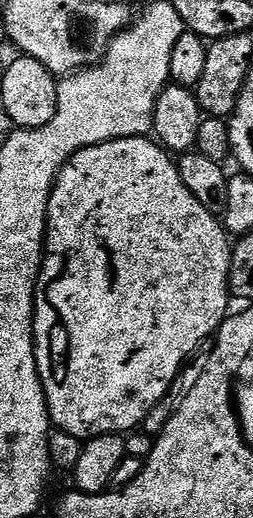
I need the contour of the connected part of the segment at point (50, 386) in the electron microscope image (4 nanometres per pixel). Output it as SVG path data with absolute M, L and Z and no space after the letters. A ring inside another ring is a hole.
M138 135L114 139L101 145L81 149L59 171L51 191L47 210L47 242L43 253L43 268L35 285L35 360L47 398L47 412L58 430L84 441L98 435L123 435L142 428L145 417L175 379L180 378L183 362L218 332L229 314L229 273L231 272L232 240L222 222L181 181L176 160L154 138Z

